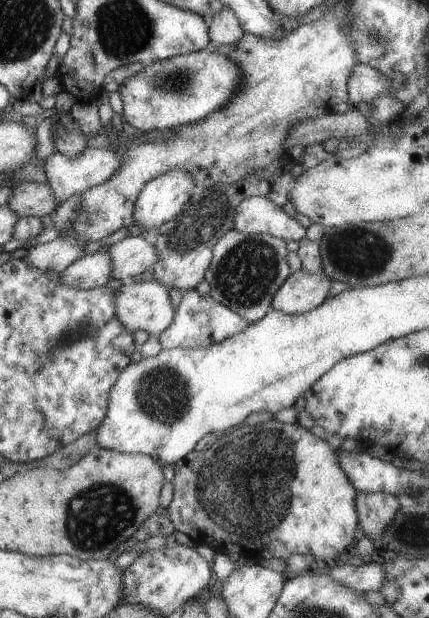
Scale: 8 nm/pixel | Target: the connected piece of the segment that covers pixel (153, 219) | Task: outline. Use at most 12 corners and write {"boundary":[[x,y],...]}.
{"boundary":[[182,166],[147,181],[133,224],[148,231],[171,220],[196,182]]}

